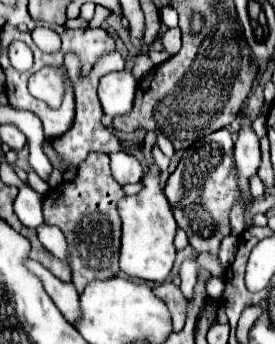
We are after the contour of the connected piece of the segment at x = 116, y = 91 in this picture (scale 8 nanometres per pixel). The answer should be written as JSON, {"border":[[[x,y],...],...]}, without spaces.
{"border":[[[129,69],[119,73],[109,73],[99,81],[99,103],[105,115],[121,117],[127,115],[133,107],[135,79]]]}

